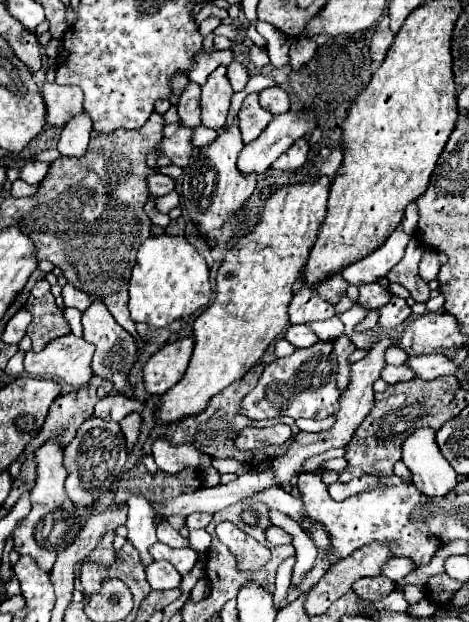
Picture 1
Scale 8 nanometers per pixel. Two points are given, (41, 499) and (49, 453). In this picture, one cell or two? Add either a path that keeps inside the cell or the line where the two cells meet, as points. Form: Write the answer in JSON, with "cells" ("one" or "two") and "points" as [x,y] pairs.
{"cells":"one","points":[[45,476]]}

